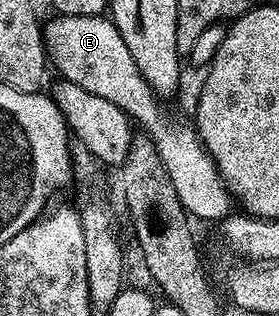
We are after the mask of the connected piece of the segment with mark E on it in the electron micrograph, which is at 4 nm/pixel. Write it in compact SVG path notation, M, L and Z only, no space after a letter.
M52 16L42 26L47 57L60 69L59 77L66 82L78 84L78 88L86 88L86 92L94 92L94 96L103 96L110 104L118 104L124 113L152 141L158 156L162 156L162 164L166 164L166 172L170 172L170 181L174 183L174 192L178 192L178 200L182 200L185 210L193 219L205 218L212 224L229 216L234 206L234 199L224 185L214 160L208 149L202 144L195 125L179 122L172 118L165 103L142 80L142 72L138 72L138 64L134 64L134 56L130 56L130 48L126 48L126 40L118 32L118 28L108 16Z

